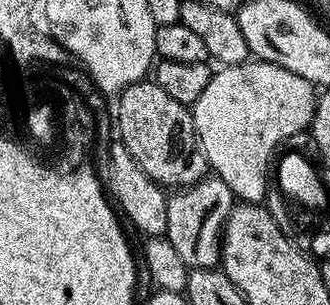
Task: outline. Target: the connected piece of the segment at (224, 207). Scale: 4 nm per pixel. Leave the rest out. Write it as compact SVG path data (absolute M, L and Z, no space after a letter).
M204 177L192 187L185 187L168 194L167 233L165 238L185 261L187 268L213 267L221 263L223 250L223 226L237 200L234 193L218 177Z

